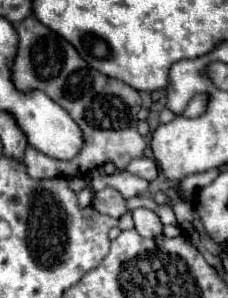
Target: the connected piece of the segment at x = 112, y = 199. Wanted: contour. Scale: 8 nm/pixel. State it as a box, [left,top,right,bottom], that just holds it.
[93,188,127,218]

